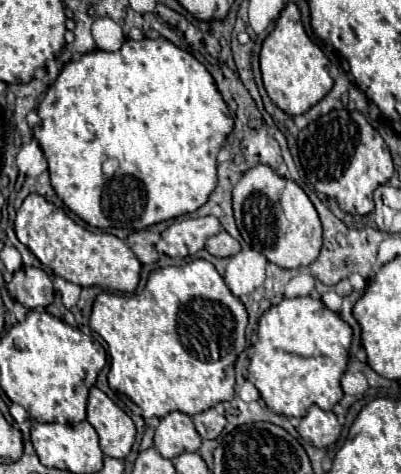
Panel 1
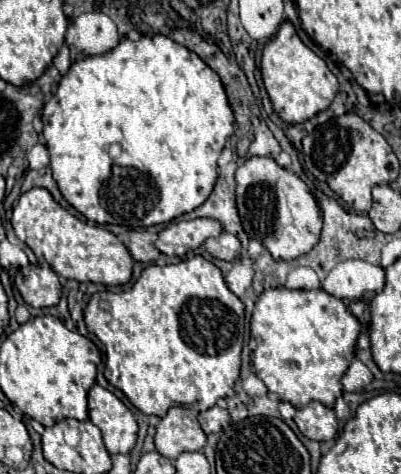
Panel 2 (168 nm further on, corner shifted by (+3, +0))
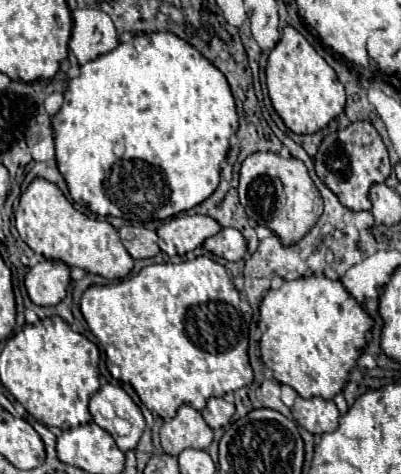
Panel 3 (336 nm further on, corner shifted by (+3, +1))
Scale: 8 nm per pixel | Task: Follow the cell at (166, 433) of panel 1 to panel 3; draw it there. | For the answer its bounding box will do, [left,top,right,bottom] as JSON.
[160,406,212,454]

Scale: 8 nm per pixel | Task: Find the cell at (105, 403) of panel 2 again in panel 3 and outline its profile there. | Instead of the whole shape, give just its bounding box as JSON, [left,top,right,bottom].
[90,384,146,450]

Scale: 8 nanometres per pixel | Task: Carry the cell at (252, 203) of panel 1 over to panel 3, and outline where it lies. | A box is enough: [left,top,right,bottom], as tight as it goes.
[238,152,322,246]

